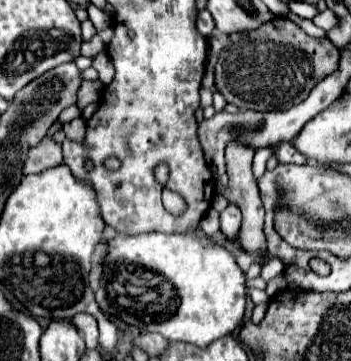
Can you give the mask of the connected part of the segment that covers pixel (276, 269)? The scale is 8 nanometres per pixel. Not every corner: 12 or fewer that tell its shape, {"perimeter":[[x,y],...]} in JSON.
{"perimeter":[[280,259],[262,265],[262,279],[270,281],[282,273]]}

